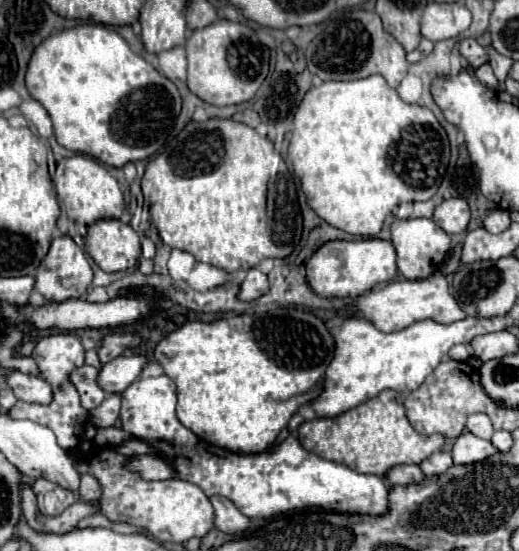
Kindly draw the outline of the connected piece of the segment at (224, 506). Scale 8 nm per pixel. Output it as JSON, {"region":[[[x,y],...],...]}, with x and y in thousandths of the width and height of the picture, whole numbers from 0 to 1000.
{"region":[[[407,902],[414,924],[414,956],[437,971],[461,971],[484,956],[484,942],[461,931],[461,924],[434,902]]]}

